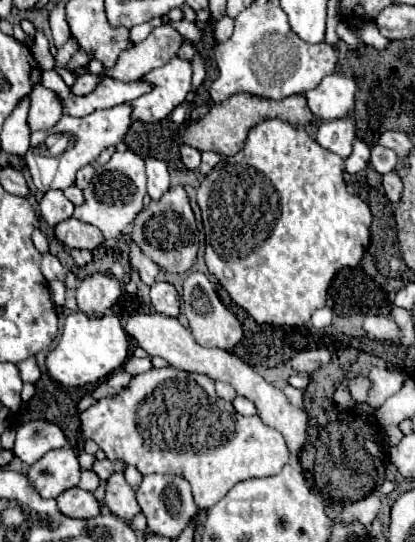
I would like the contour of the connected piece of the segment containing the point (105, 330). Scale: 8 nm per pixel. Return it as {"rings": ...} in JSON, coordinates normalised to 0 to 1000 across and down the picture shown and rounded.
{"rings":[[[198,576],[159,583],[149,624],[140,638],[111,657],[111,675],[120,694],[159,716],[188,716],[207,708],[227,708],[275,679],[284,679],[308,657],[308,616],[294,609],[284,583],[255,579],[246,587],[212,587]]]}

